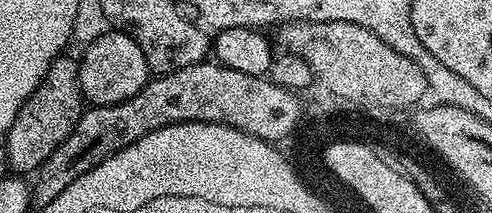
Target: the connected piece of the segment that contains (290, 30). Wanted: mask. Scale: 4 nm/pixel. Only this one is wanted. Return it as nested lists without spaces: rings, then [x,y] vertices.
[[[323,21],[322,23],[286,23],[280,28],[281,43],[290,55],[303,57],[311,69],[317,83],[325,79],[325,83],[336,92],[357,103],[389,104],[394,112],[401,107],[413,107],[429,91],[429,82],[425,71],[415,65],[411,57],[403,57],[403,53],[395,53],[387,41],[379,41],[371,29],[363,29],[363,25],[355,25],[351,21]]]

